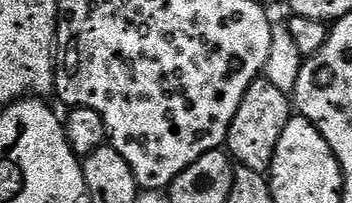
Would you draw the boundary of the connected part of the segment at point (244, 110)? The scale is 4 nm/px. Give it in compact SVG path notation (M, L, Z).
M265 76L256 78L251 88L247 88L243 104L239 104L239 112L235 112L235 120L231 120L227 150L233 162L260 174L268 172L273 167L279 136L283 136L283 128L287 128L289 119L294 117L294 114L288 93L280 91Z

